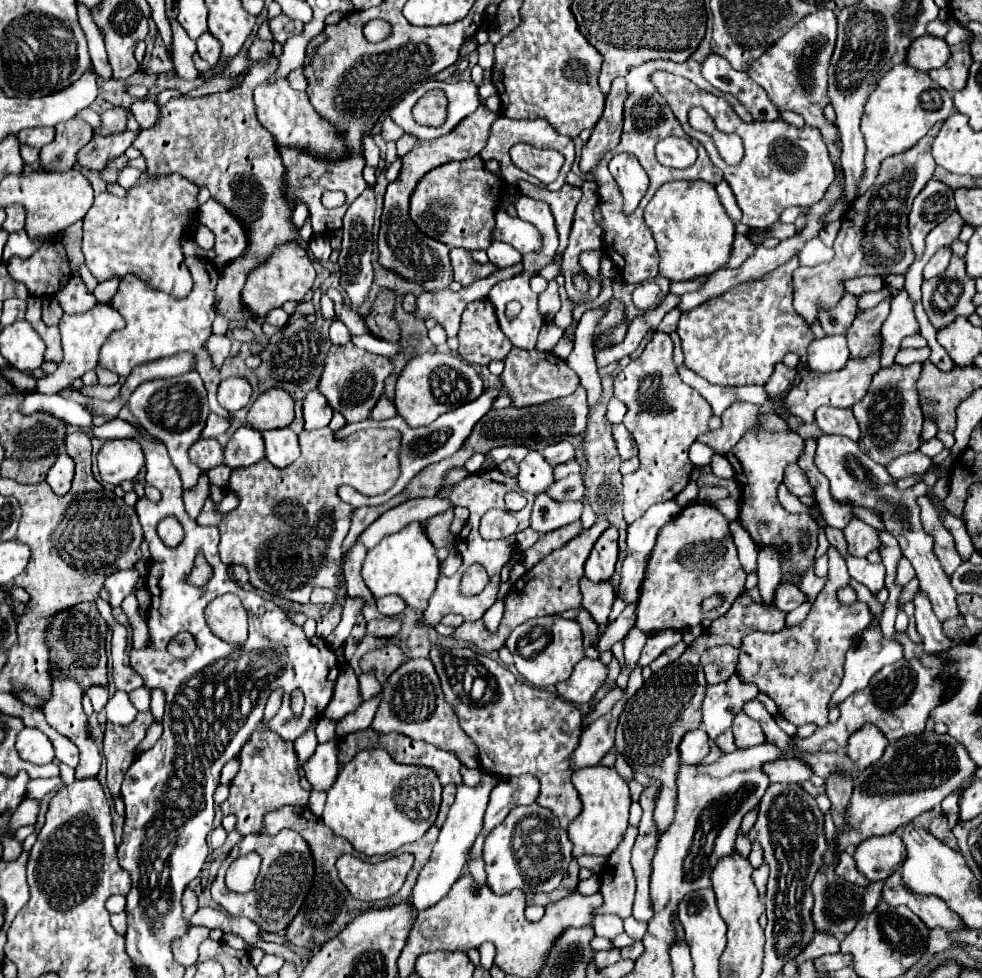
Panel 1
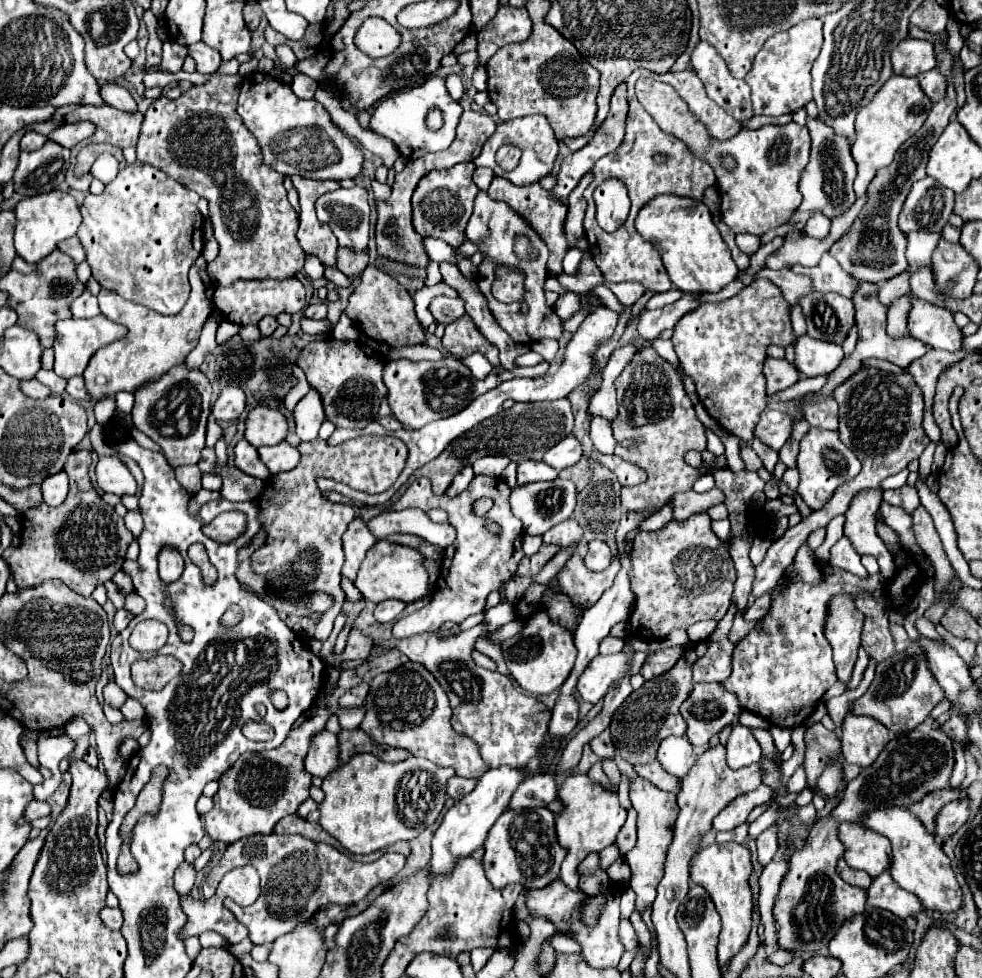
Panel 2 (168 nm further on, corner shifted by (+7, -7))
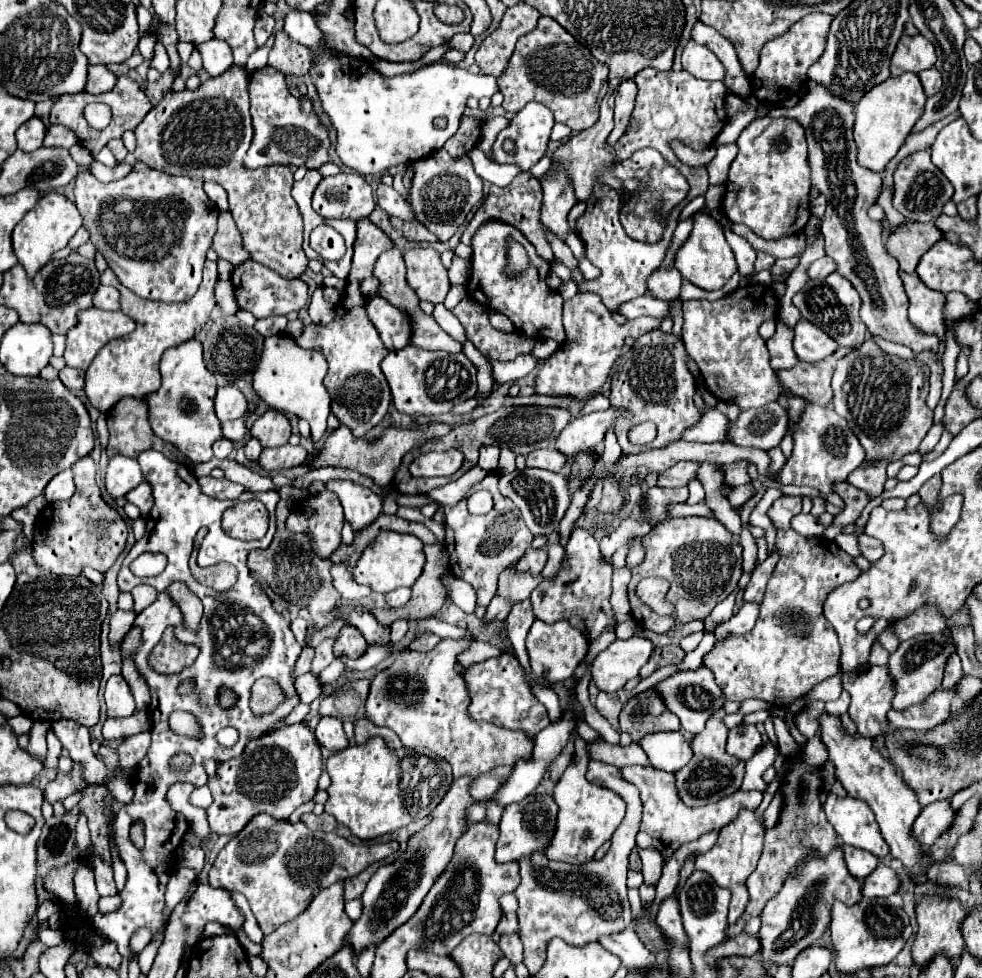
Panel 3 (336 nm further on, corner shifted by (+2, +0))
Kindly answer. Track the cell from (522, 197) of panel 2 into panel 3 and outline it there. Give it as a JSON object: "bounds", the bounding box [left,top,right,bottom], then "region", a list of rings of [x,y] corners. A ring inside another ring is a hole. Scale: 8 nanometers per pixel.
{"bounds":[461,172,555,262],"region":[[[521,172],[509,186],[505,186],[505,188],[491,186],[489,188],[489,194],[487,194],[485,202],[481,204],[481,208],[475,212],[473,220],[465,228],[465,232],[461,236],[461,242],[463,244],[471,244],[471,236],[475,234],[475,230],[485,220],[493,220],[495,218],[495,220],[503,220],[503,222],[509,222],[515,228],[519,228],[527,236],[527,240],[533,240],[533,246],[537,248],[537,254],[543,260],[553,262],[555,256],[553,256],[553,250],[549,248],[549,242],[547,242],[547,230],[545,230],[545,226],[539,220],[539,210],[541,210],[541,184],[539,184],[539,180],[531,172]]]}

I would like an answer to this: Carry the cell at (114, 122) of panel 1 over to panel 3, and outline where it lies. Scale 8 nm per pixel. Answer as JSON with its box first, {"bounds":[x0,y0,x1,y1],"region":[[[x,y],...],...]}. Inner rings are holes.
{"bounds":[43,124,77,148],"region":[[[51,124],[45,136],[43,146],[63,146],[63,148],[71,148],[73,144],[77,144],[77,134],[73,130],[67,130],[61,124]]]}

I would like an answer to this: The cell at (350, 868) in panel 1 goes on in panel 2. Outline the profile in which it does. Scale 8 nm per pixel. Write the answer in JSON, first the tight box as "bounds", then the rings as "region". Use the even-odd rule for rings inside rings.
{"bounds":[204,835,404,943],"region":[[[250,835],[228,845],[222,859],[212,867],[212,871],[204,879],[204,897],[214,895],[224,873],[246,863],[254,865],[260,873],[262,895],[250,907],[232,909],[232,913],[240,923],[248,927],[252,943],[272,943],[272,939],[292,931],[298,923],[310,919],[324,905],[352,905],[360,901],[378,883],[390,881],[404,867],[404,855],[384,853],[372,863],[360,863],[340,853],[332,845],[312,843],[302,835]]]}

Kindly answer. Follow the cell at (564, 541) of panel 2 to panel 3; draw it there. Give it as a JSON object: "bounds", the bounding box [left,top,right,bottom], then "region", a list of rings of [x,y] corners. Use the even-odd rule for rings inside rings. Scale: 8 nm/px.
{"bounds":[531,526,613,640],"region":[[[577,526],[571,532],[571,538],[567,542],[567,554],[569,558],[563,560],[557,578],[543,580],[533,590],[531,594],[533,612],[543,622],[567,620],[571,626],[581,630],[589,640],[595,640],[613,622],[613,610],[609,604],[613,568],[605,564],[599,552],[599,542],[593,538],[593,534],[589,534],[581,526]]]}

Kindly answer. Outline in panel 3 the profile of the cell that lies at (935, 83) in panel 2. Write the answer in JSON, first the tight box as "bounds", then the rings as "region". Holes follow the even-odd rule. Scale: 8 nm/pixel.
{"bounds":[919,68,941,96],"region":[[[937,68],[923,70],[923,72],[919,74],[919,78],[921,78],[921,84],[923,84],[927,96],[933,96],[933,94],[937,94],[937,92],[941,90],[941,74],[939,74]]]}

